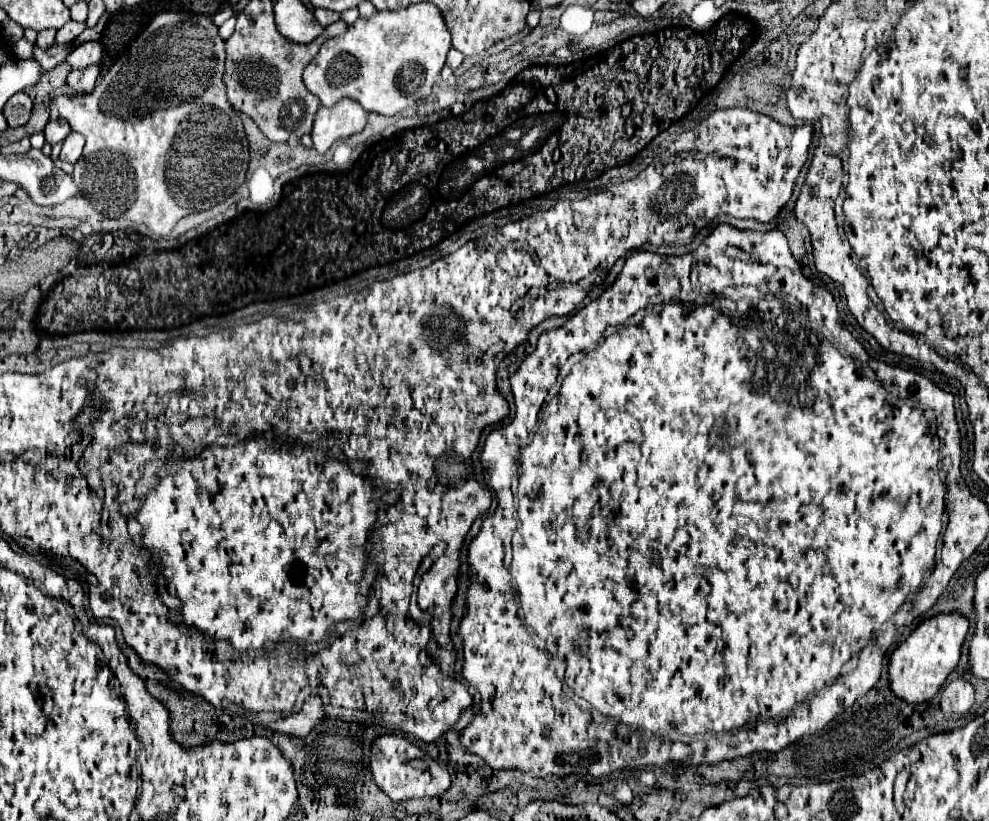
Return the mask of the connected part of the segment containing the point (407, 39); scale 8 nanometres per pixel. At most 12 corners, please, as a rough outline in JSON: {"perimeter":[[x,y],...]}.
{"perimeter":[[434,4],[358,18],[304,82],[386,118],[430,96],[450,50]]}

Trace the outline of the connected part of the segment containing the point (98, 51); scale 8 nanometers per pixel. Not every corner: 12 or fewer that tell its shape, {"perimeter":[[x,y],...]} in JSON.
{"perimeter":[[100,42],[76,46],[66,62],[74,70],[90,68],[102,58]]}

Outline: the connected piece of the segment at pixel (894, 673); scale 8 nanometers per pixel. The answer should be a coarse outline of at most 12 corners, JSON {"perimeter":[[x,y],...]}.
{"perimeter":[[924,620],[890,658],[908,702],[938,694],[956,670],[970,620]]}

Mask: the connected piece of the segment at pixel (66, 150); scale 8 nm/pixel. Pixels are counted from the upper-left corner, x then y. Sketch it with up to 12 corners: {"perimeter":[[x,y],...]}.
{"perimeter":[[70,132],[62,142],[60,160],[76,164],[84,136]]}

